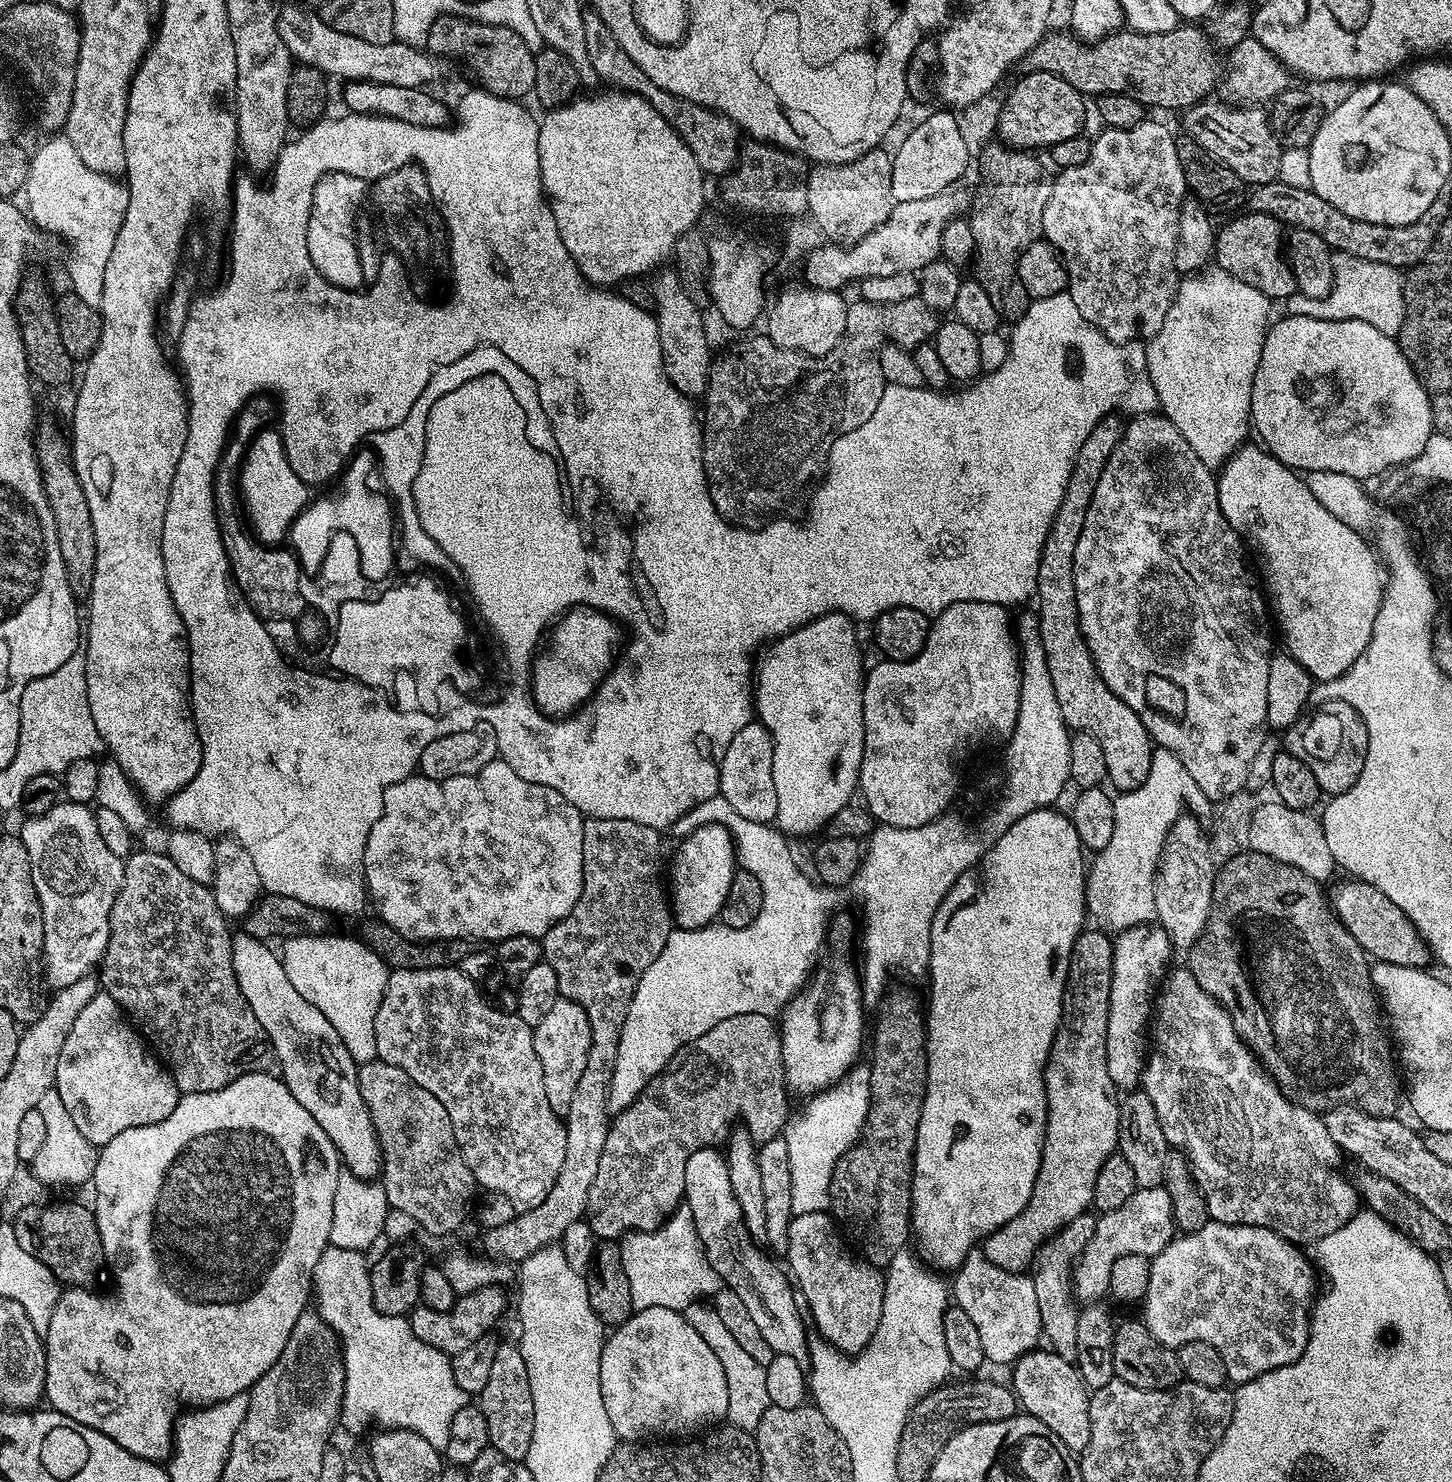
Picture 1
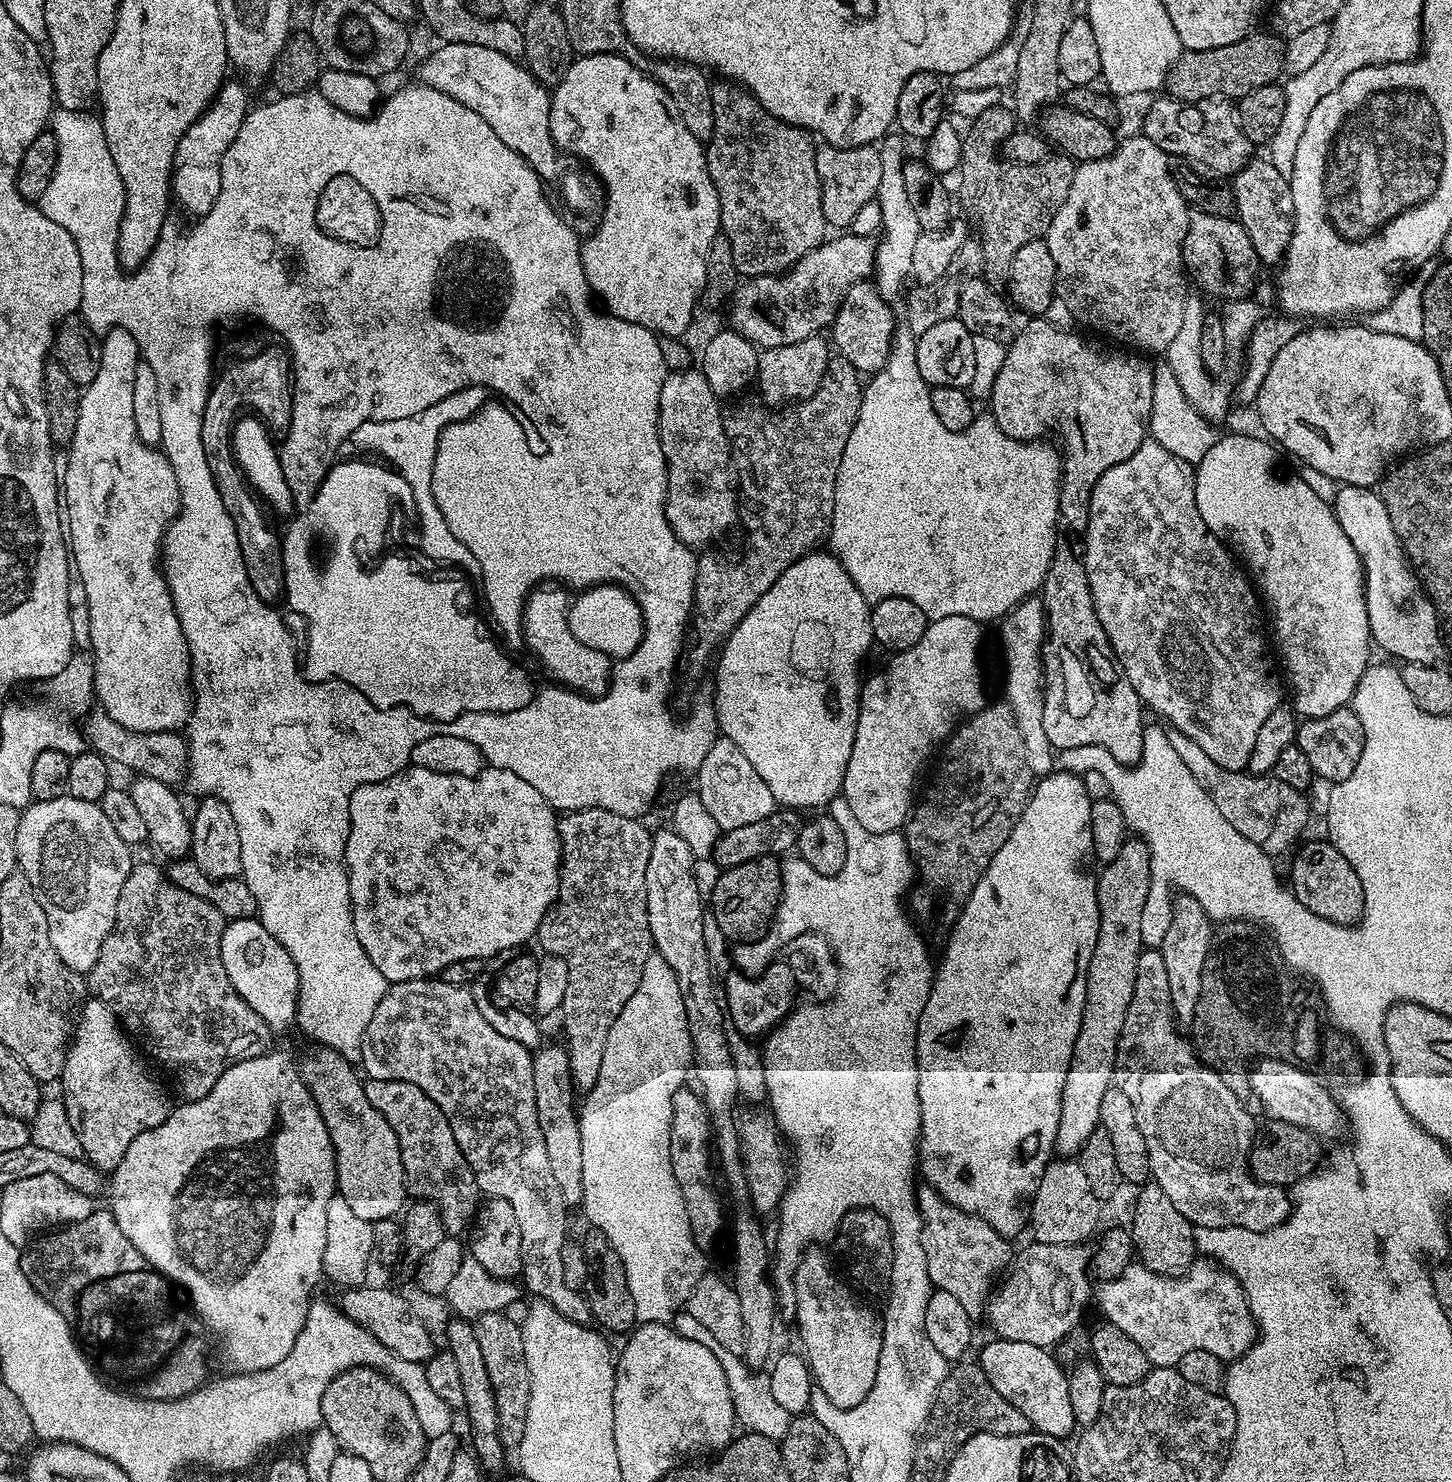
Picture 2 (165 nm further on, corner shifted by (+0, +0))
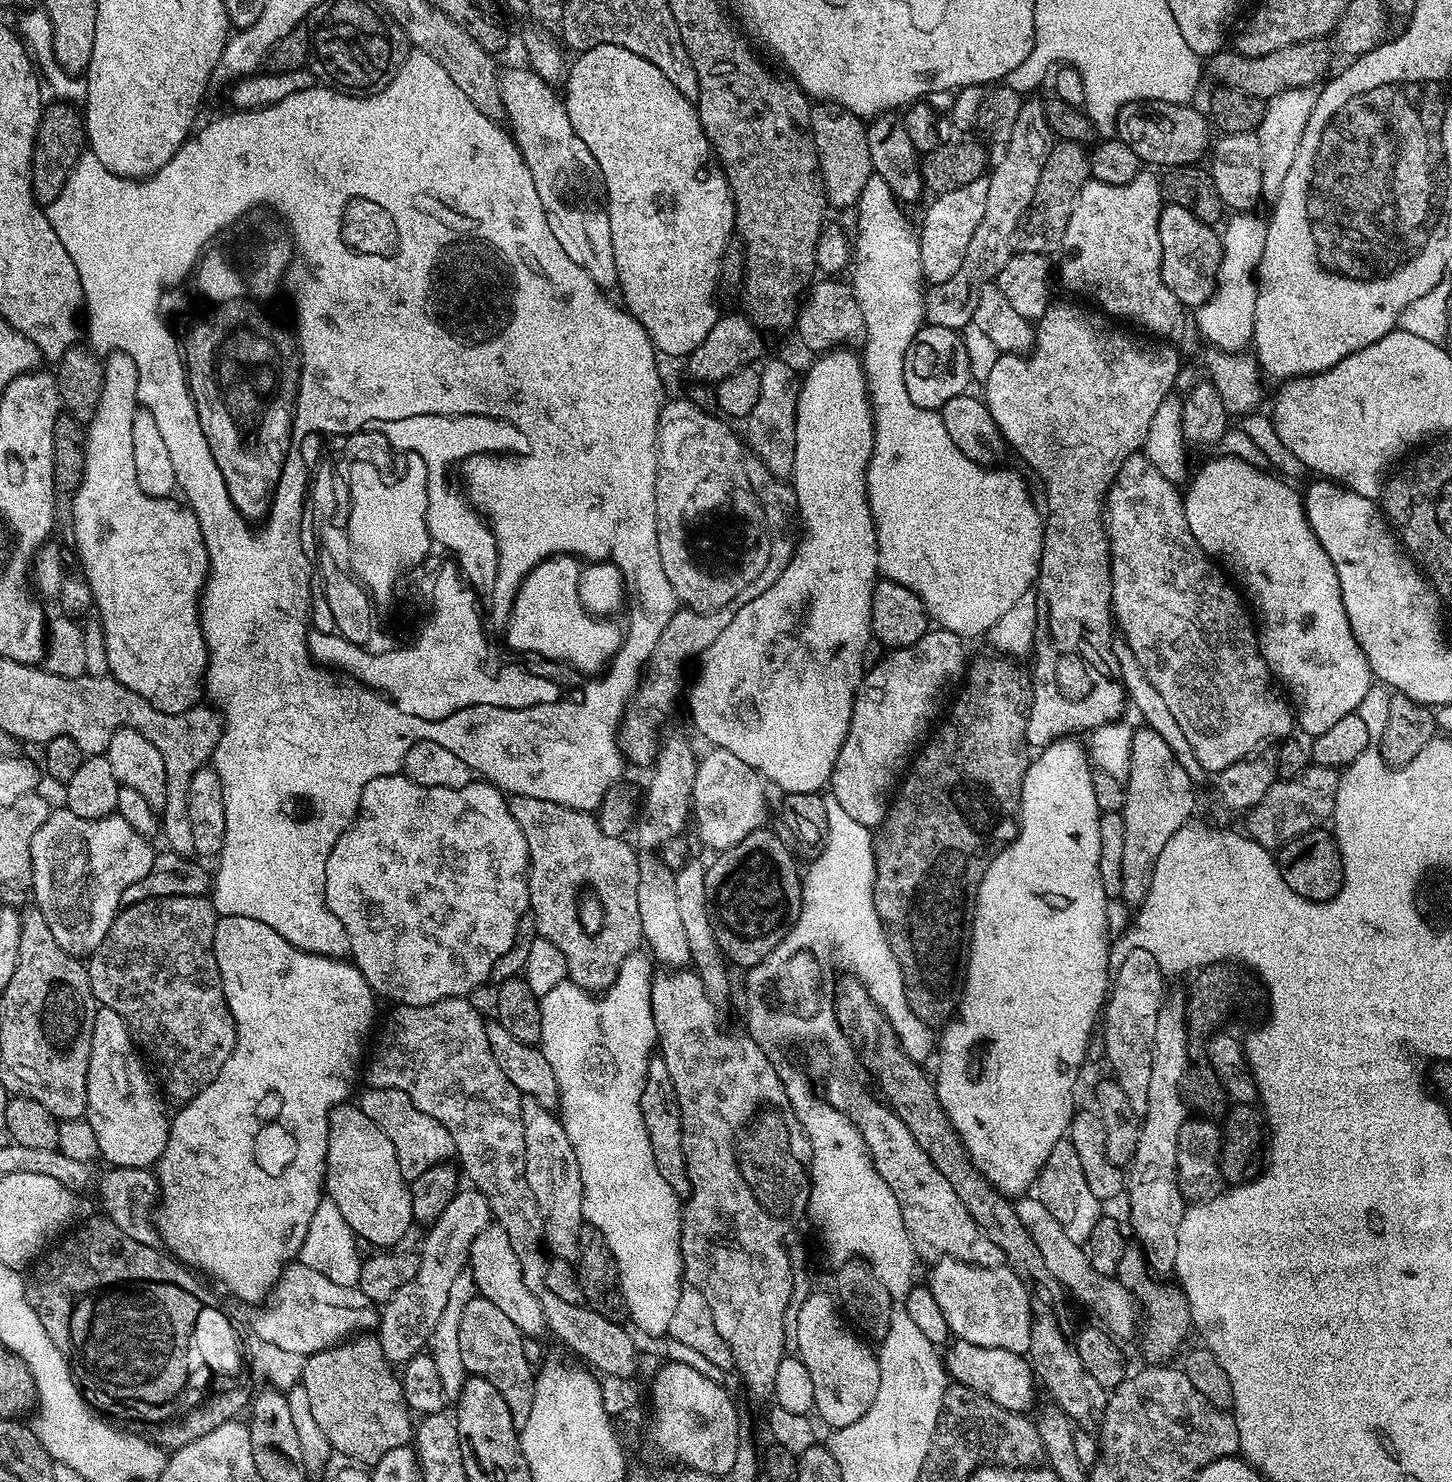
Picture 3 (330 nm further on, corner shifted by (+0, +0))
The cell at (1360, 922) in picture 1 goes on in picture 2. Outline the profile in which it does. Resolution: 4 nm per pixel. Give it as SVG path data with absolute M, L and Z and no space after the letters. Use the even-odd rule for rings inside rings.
M1331 839L1312 840L1309 844L1301 843L1295 849L1296 857L1292 860L1292 893L1318 918L1326 918L1335 924L1354 924L1364 914L1364 891L1354 866L1346 862L1343 852Z

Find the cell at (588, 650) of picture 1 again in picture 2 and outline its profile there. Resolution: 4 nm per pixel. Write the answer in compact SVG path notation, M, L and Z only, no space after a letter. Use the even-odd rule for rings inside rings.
M593 585L581 591L569 605L568 620L570 631L576 640L606 653L611 659L621 660L628 657L643 645L644 616L637 602L620 585Z

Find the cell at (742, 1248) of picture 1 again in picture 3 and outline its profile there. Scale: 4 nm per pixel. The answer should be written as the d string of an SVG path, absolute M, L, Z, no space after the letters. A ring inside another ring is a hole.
M659 1054L653 1055L648 1061L648 1077L644 1083L640 1105L642 1106L642 1118L646 1122L646 1130L650 1134L650 1148L654 1150L654 1162L658 1166L658 1174L666 1178L666 1182L676 1191L677 1196L688 1197L692 1193L692 1187L684 1157L680 1106L676 1101L672 1079L666 1070L666 1062Z

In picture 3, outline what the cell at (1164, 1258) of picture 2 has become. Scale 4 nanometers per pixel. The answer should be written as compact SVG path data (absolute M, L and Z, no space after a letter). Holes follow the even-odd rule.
M1136 1244L1125 1245L1122 1254L1122 1260L1118 1264L1115 1279L1128 1292L1132 1293L1146 1308L1148 1322L1143 1323L1144 1338L1142 1340L1142 1354L1144 1362L1150 1366L1160 1366L1167 1363L1177 1351L1181 1351L1181 1344L1185 1340L1188 1332L1192 1330L1192 1315L1190 1314L1187 1298L1179 1287L1173 1288L1152 1288L1150 1281L1146 1280L1150 1272L1147 1265L1147 1259L1143 1249Z

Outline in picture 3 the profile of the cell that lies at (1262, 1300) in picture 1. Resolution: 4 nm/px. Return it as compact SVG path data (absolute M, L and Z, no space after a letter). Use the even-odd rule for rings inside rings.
M1026 1194L1015 1201L1016 1213L1022 1224L1028 1226L1028 1232L1033 1238L1035 1246L1041 1251L1051 1276L1061 1284L1065 1291L1070 1290L1080 1303L1088 1308L1093 1308L1100 1315L1099 1323L1113 1337L1128 1336L1135 1328L1137 1331L1136 1306L1138 1310L1138 1304L1132 1293L1124 1289L1117 1279L1098 1274L1098 1270L1094 1270L1094 1266L1090 1266L1085 1247L1067 1237L1062 1226L1055 1221L1054 1214L1050 1213L1038 1196L1030 1197L1031 1195Z

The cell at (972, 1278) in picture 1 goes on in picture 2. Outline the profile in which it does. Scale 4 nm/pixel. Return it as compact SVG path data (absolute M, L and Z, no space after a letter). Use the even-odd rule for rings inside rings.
M927 1186L916 1189L916 1205L920 1211L920 1245L926 1250L926 1270L932 1279L933 1289L954 1294L969 1321L983 1317L989 1296L994 1291L992 1279L999 1277L1008 1268L1013 1258L1013 1249L1008 1249L1009 1241L987 1224L969 1212L958 1210L947 1204Z

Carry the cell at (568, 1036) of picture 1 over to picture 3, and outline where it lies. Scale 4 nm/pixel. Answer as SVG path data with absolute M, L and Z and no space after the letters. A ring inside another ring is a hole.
M525 1099L522 1103L522 1126L526 1138L526 1182L538 1202L544 1219L544 1244L555 1259L574 1262L578 1258L580 1227L586 1223L582 1174L578 1170L578 1158L574 1154L574 1146L570 1142L568 1131L564 1128L561 1117L553 1109L543 1108L541 1104L533 1100Z

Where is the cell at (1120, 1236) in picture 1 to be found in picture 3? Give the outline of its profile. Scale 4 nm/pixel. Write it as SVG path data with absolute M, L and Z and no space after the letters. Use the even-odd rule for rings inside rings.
M941 1258L931 1265L932 1273L926 1280L929 1288L944 1311L948 1320L948 1331L956 1340L974 1342L974 1346L990 1346L998 1350L1027 1353L1032 1341L1032 1298L1024 1282L1014 1274L1011 1268L979 1268L976 1264L967 1264L961 1260Z

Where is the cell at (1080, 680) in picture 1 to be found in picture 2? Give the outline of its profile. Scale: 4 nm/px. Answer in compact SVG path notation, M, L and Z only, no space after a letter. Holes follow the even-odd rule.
M1032 318L1027 321L1029 324L1017 331L1015 339L1011 344L1007 345L1004 356L1004 361L1000 364L1000 369L996 372L996 377L992 380L992 409L990 415L1008 436L1017 438L1044 438L1048 432L1048 428L1060 428L1060 436L1064 439L1064 448L1062 447L1062 463L1060 465L1060 519L1058 521L1058 535L1056 537L1056 549L1054 550L1054 558L1050 562L1050 570L1044 579L1042 589L1042 599L1044 610L1047 615L1046 639L1043 643L1043 690L1044 690L1044 709L1042 710L1042 726L1046 726L1046 738L1050 738L1053 749L1064 750L1071 749L1074 740L1078 744L1093 744L1094 746L1102 746L1106 750L1110 750L1110 754L1114 754L1114 758L1119 764L1127 764L1129 766L1136 764L1142 758L1142 738L1146 727L1146 719L1140 711L1142 705L1140 696L1134 690L1134 686L1130 686L1130 678L1126 678L1126 674L1122 670L1122 666L1118 662L1118 658L1114 654L1114 650L1108 645L1106 638L1106 630L1102 630L1102 622L1098 622L1098 614L1094 610L1094 598L1090 594L1090 582L1086 578L1086 566L1084 565L1084 534L1088 530L1088 511L1090 510L1090 494L1094 490L1094 486L1098 482L1098 478L1102 478L1102 474L1106 474L1106 470L1110 470L1110 466L1118 466L1118 462L1122 462L1126 458L1130 458L1130 454L1134 454L1134 450L1138 450L1138 446L1142 446L1142 442L1146 439L1150 432L1152 422L1152 403L1154 402L1154 374L1152 373L1153 365L1147 364L1144 360L1139 360L1139 355L1127 356L1124 352L1103 352L1100 348L1095 348L1088 340L1083 340L1076 332L1068 332L1067 327L1059 324L1052 324L1047 318Z

